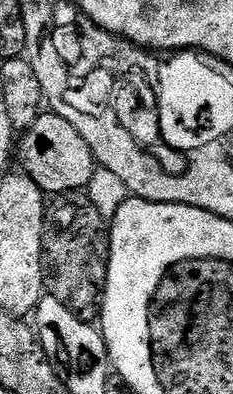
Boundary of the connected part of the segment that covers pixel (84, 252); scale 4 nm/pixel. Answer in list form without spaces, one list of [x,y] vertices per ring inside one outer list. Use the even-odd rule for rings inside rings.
[[[74,195],[69,199],[58,199],[58,201],[49,206],[46,222],[42,228],[42,236],[44,244],[42,247],[42,283],[45,292],[49,296],[54,297],[60,303],[64,303],[64,307],[68,307],[68,311],[72,311],[82,321],[93,322],[94,310],[102,308],[98,300],[98,285],[106,282],[106,272],[108,271],[108,263],[110,262],[110,235],[108,232],[108,221],[100,215],[100,211],[96,211],[96,207],[92,207],[92,203],[82,195]]]

